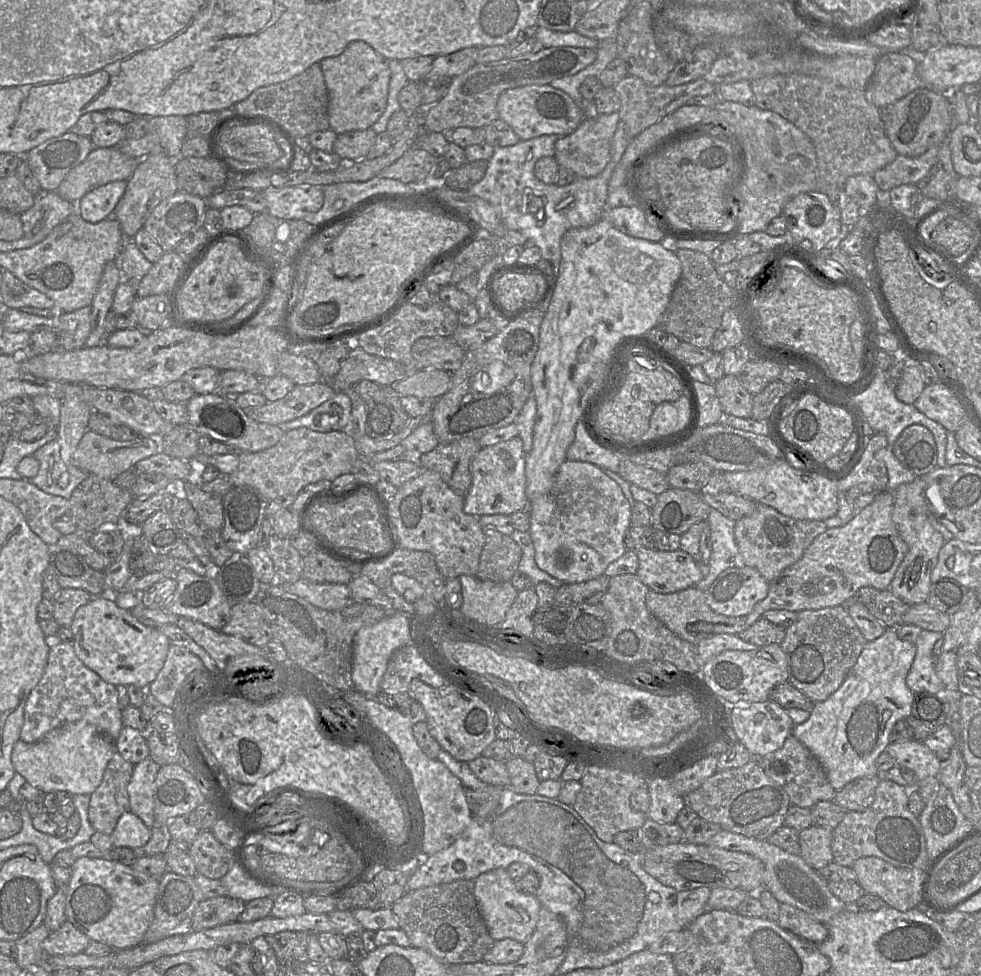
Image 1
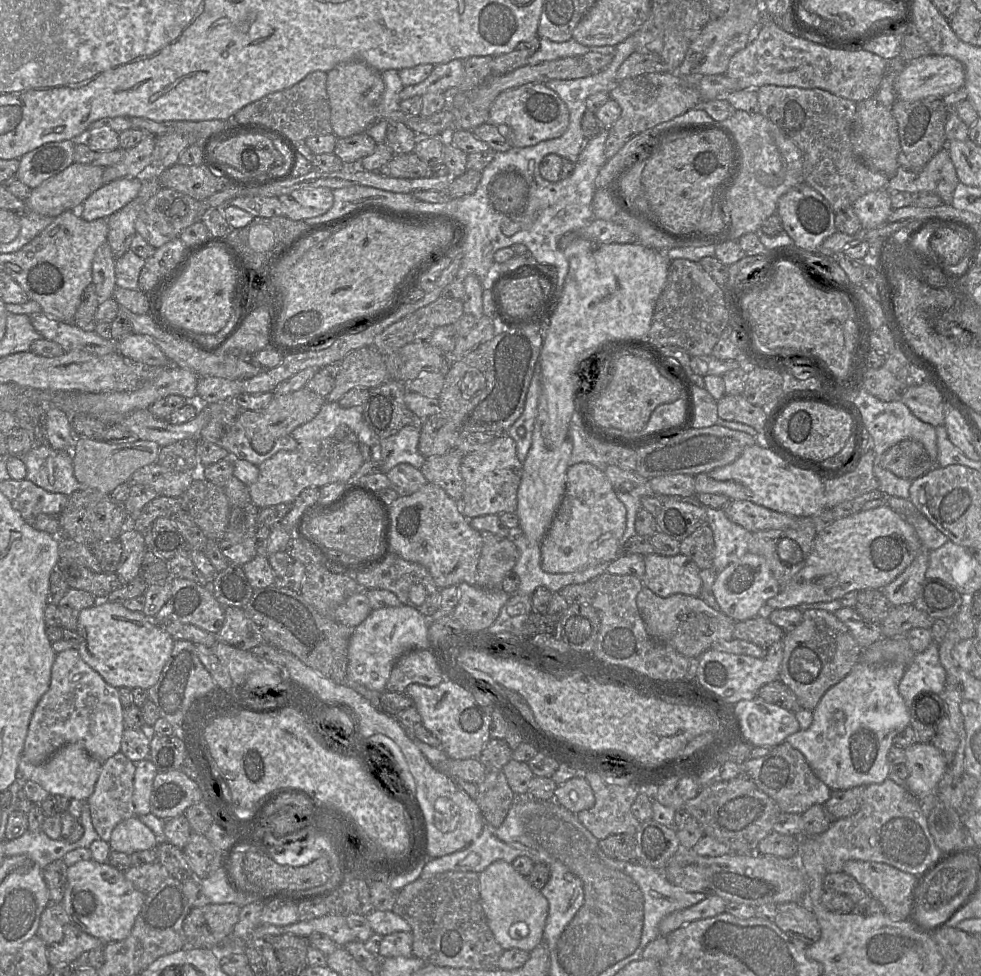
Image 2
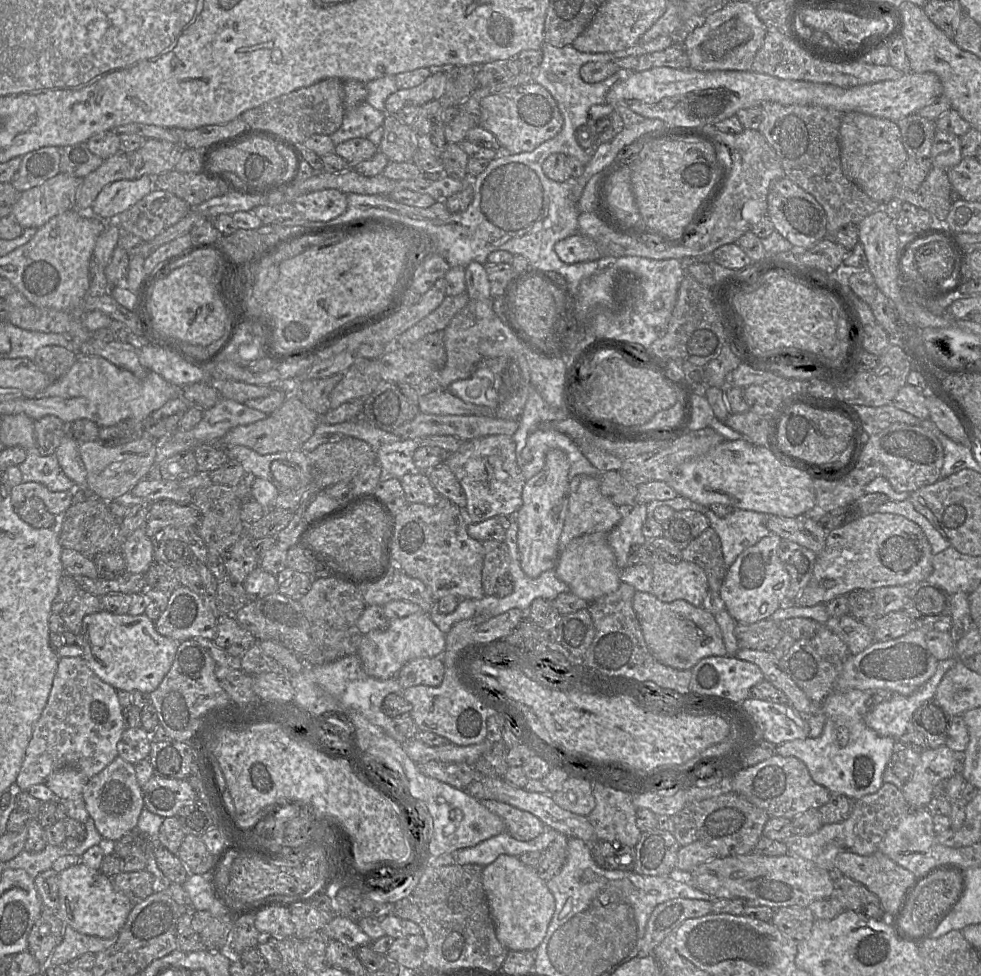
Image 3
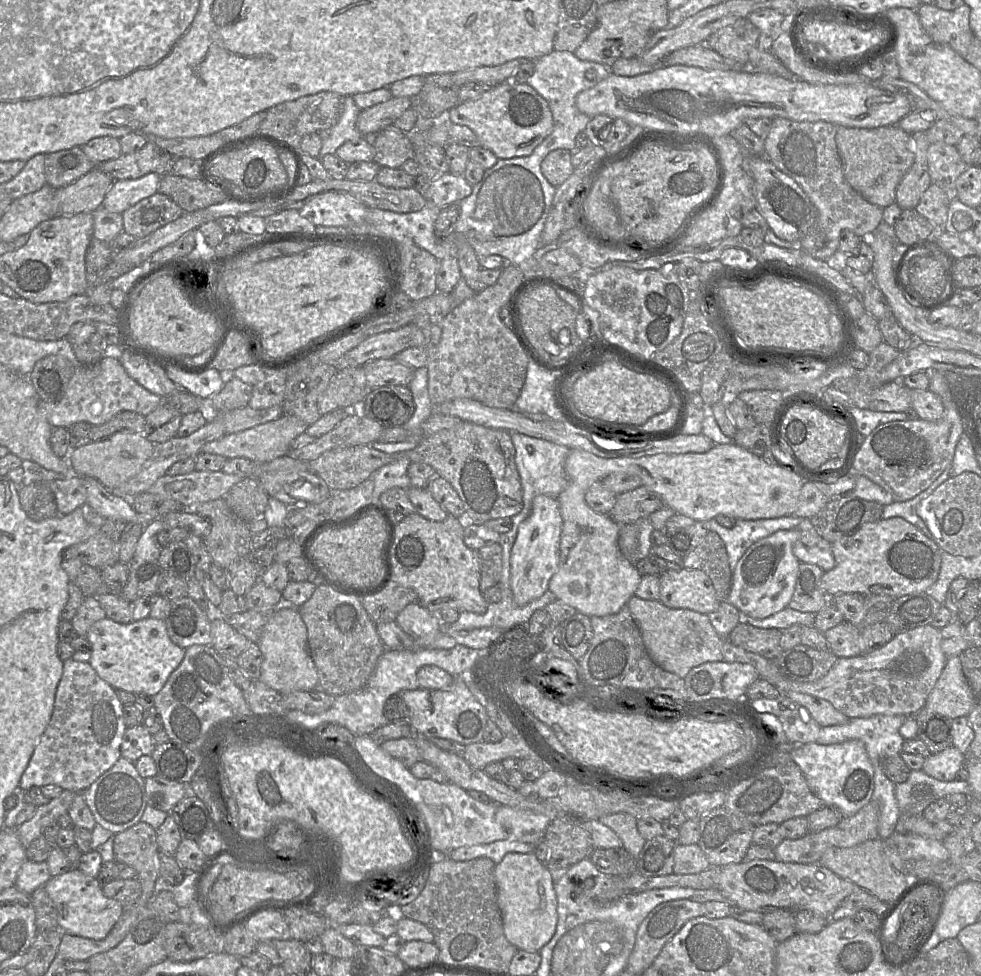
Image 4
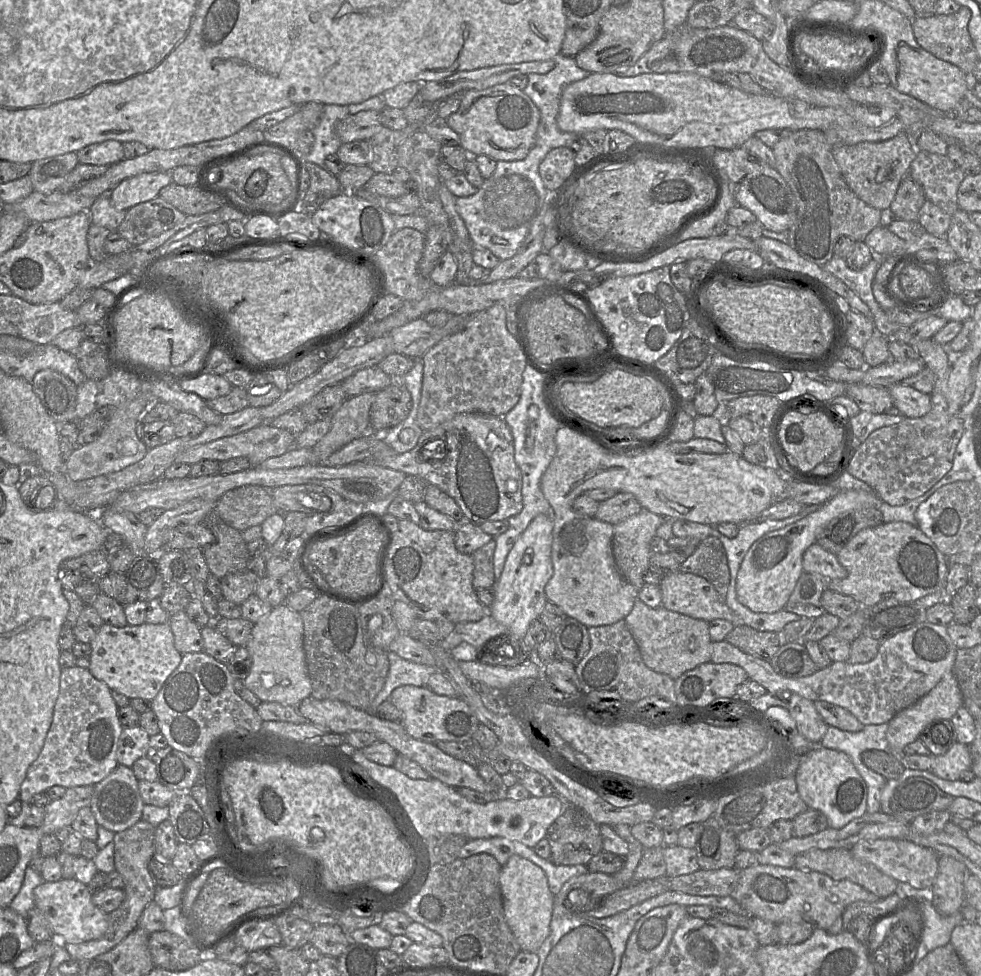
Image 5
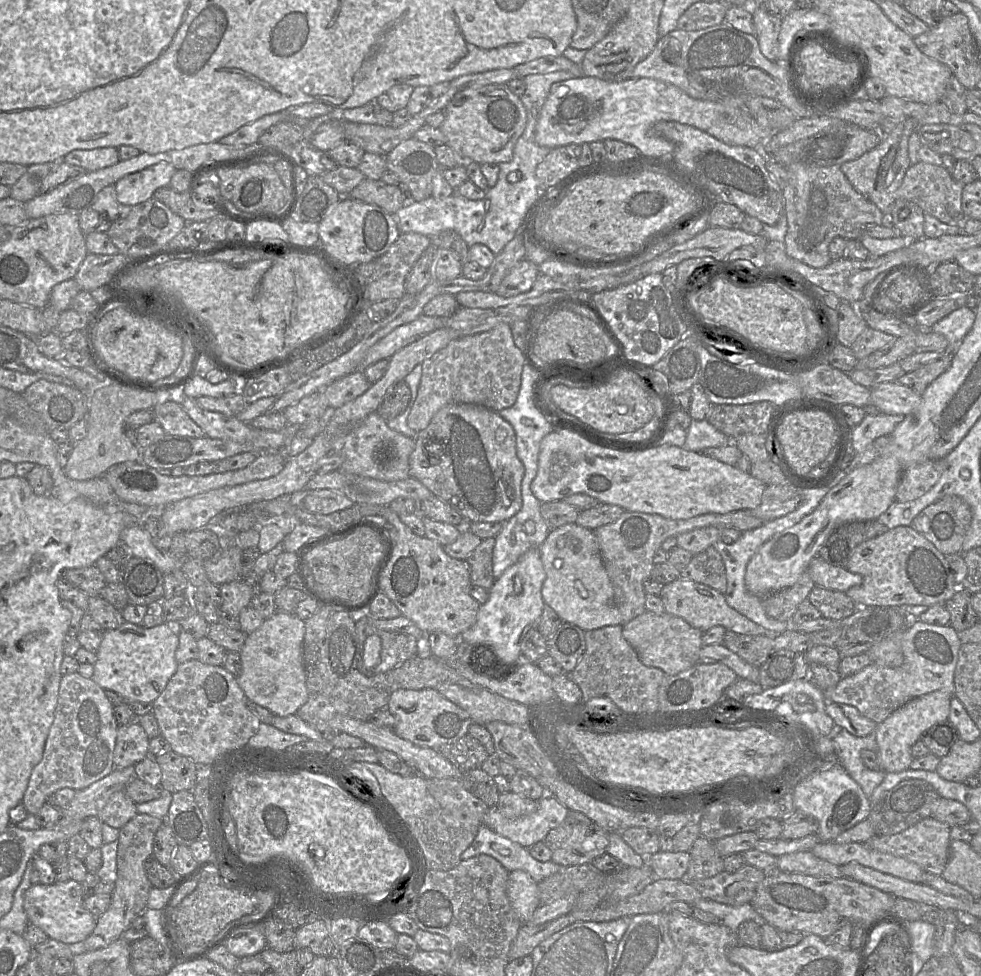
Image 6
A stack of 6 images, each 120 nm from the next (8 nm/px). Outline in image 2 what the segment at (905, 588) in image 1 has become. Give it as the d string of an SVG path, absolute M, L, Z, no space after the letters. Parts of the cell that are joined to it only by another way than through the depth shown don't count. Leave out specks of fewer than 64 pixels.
M922 546L913 562L895 580L880 589L893 607L913 604L926 579L929 555L930 551Z

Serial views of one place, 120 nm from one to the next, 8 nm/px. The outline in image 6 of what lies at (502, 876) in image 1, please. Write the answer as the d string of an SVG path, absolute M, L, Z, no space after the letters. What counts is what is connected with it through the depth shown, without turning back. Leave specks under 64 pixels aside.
M514 870L509 873L507 896L521 920L521 926L531 919L535 910L541 905L537 882L523 870Z

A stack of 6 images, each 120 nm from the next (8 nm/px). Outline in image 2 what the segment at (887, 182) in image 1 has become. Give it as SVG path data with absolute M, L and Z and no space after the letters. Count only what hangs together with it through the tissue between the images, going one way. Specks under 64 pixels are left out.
M943 147L919 172L898 167L885 187L889 194L909 192L935 193L944 204L952 204L953 193L959 183L955 167L947 147Z

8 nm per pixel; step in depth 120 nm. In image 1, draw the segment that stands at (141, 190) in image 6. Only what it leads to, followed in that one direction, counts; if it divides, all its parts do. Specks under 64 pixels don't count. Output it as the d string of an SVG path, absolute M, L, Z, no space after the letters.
M114 181L95 188L76 203L76 212L89 223L97 223L112 217L126 185L127 181Z

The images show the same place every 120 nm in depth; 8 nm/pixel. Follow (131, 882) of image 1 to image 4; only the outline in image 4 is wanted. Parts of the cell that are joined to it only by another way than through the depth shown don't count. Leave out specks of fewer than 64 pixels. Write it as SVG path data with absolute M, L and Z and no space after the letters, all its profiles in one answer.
M72 869L62 875L51 877L44 885L45 891L57 910L58 928L83 938L103 940L123 913L123 906L103 894L102 884L80 869Z

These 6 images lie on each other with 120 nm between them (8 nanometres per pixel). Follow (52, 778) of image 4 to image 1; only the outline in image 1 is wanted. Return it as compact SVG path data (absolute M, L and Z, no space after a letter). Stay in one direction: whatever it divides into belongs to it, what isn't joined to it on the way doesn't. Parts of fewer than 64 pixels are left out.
M61 642L49 649L43 675L26 700L20 739L26 743L34 743L39 741L49 731L77 721L86 721L93 724L100 732L113 741L117 740L124 726L116 686L105 682L97 673L86 667L77 657L72 643Z

